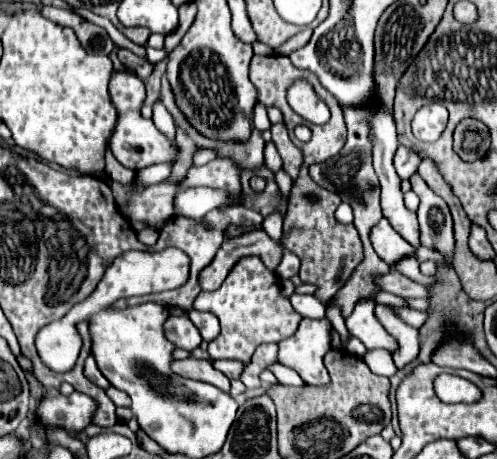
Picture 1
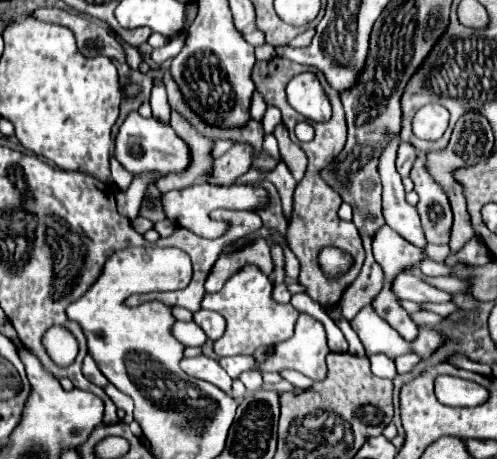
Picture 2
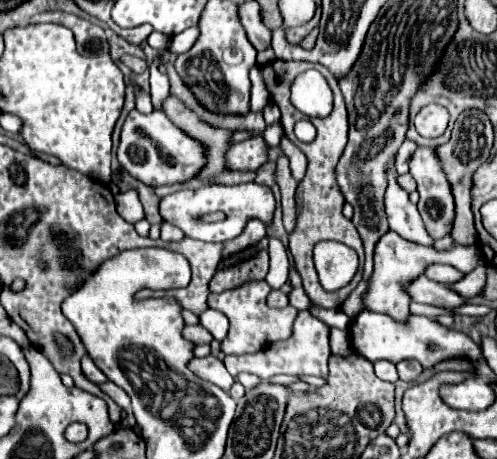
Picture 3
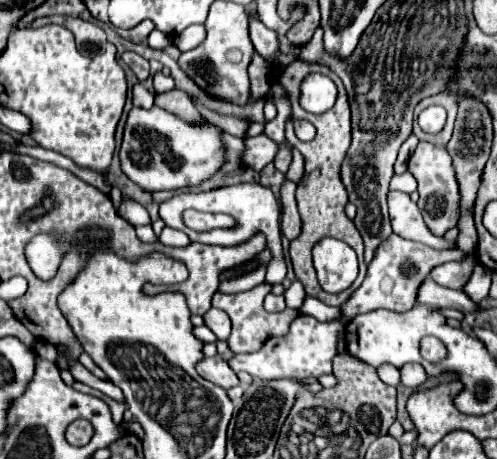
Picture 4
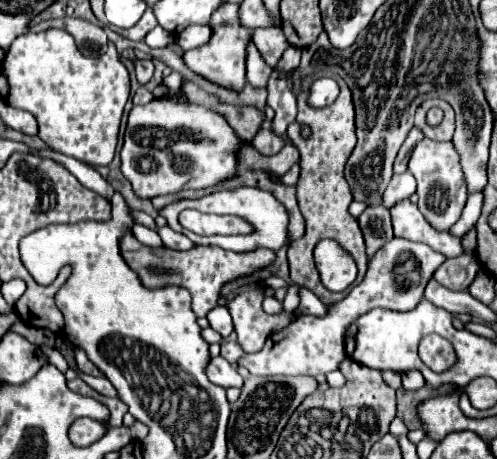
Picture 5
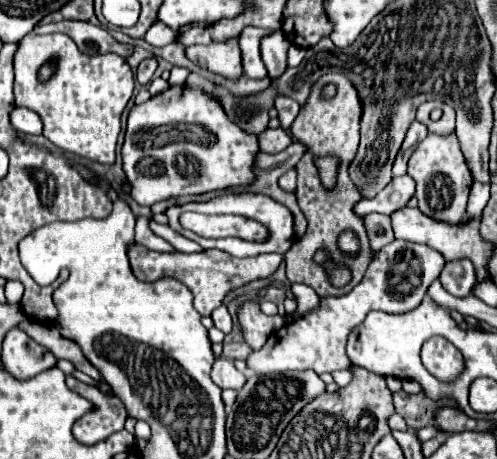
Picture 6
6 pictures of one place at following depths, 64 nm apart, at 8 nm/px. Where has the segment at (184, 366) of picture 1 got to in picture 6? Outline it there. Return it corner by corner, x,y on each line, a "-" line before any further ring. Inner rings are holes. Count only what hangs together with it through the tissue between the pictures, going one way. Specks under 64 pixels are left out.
218,358
212,366
212,380
220,386
220,388
232,388
232,390
240,390
246,382
246,376
242,372
236,370
234,362
228,358

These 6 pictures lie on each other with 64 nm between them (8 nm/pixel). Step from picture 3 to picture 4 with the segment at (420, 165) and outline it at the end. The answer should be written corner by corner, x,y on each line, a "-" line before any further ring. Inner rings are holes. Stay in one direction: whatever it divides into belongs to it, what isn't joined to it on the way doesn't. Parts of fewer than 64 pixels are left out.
420,142
408,160
408,172
418,180
418,208
424,222
436,236
444,236
460,218
460,188
452,164
452,156
446,146
434,146
430,142

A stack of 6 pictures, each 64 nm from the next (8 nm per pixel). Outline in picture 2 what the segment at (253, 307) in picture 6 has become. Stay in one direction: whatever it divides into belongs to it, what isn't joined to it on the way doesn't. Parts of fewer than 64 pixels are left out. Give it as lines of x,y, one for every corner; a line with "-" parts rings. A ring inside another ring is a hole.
246,266
234,274
226,286
216,294
206,294
202,308
216,310
226,318
226,332
220,340
214,342
218,356
236,356
236,354
254,354
260,346
272,346
284,342
294,332
294,322
298,320
298,310
292,304
278,304
272,300
272,284
266,274
256,266

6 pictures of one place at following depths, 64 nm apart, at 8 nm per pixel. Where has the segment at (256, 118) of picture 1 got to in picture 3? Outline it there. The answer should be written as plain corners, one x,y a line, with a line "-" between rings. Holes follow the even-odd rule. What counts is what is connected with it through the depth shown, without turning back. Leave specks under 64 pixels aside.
254,64
252,70
250,70
250,80
252,80
252,100
250,100
250,110
258,112
262,110
268,100
270,100
270,94
266,90
266,84
264,84
264,76
262,76
262,68
260,64

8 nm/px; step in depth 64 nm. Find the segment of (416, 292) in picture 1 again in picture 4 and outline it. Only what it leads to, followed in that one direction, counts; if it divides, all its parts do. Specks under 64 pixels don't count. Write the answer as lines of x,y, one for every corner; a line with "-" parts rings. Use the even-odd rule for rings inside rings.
432,278
424,280
424,284
420,286
418,302
428,304
432,308
452,308
452,310
460,310
464,314
466,312
478,312
480,310
480,306
474,300
470,300
464,290
452,290
452,288
438,286

